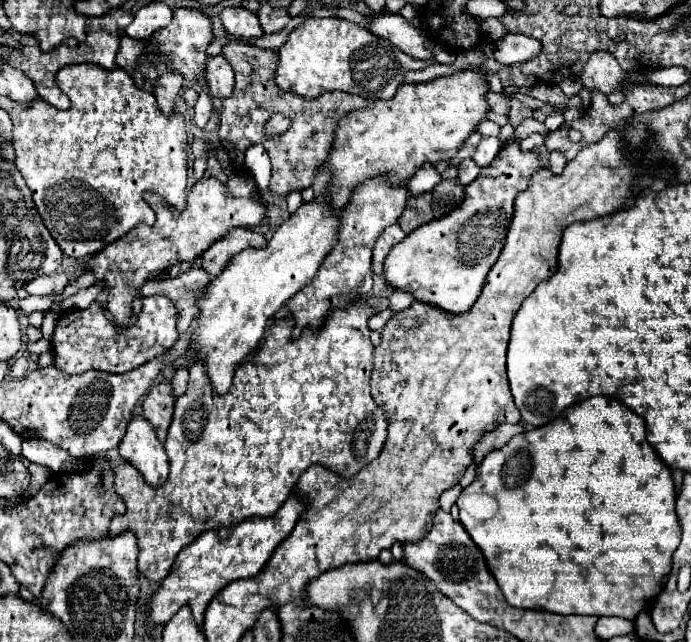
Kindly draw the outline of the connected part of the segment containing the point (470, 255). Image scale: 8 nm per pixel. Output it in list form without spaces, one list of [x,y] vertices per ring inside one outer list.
[[[507,141],[503,145],[503,149],[499,151],[497,159],[489,167],[483,167],[475,181],[465,185],[465,197],[463,197],[459,207],[455,207],[451,213],[447,213],[447,215],[443,215],[431,223],[425,223],[423,227],[417,227],[413,233],[409,233],[403,239],[403,243],[397,243],[389,251],[389,255],[385,259],[387,283],[397,287],[397,289],[405,289],[405,291],[413,293],[413,297],[417,301],[431,303],[439,309],[445,309],[451,313],[469,311],[469,307],[481,295],[487,273],[495,265],[495,261],[497,261],[497,257],[505,245],[505,237],[507,237],[509,225],[513,219],[515,197],[521,189],[527,187],[531,175],[539,169],[541,169],[541,163],[539,163],[537,153],[521,151],[521,141]]]

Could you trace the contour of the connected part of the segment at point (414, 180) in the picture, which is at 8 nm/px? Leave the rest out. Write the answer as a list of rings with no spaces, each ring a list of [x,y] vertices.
[[[423,165],[409,181],[407,187],[411,191],[411,195],[421,195],[423,191],[431,191],[437,183],[441,181],[441,173],[433,167],[433,165]]]

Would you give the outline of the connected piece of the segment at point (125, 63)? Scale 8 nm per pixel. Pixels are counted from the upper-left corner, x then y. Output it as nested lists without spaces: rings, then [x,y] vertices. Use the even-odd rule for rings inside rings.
[[[123,35],[119,55],[117,55],[117,65],[125,69],[129,75],[133,75],[135,69],[139,67],[139,59],[145,55],[147,45],[149,45],[147,41],[137,41],[137,39],[131,39],[129,35]]]

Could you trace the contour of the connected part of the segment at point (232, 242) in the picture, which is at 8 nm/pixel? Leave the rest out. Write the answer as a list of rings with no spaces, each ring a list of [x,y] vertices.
[[[239,227],[239,229],[231,231],[229,235],[225,235],[223,239],[215,241],[207,251],[203,251],[201,267],[211,277],[217,277],[237,253],[241,253],[243,249],[249,249],[249,247],[263,247],[265,243],[267,241],[261,233]]]

